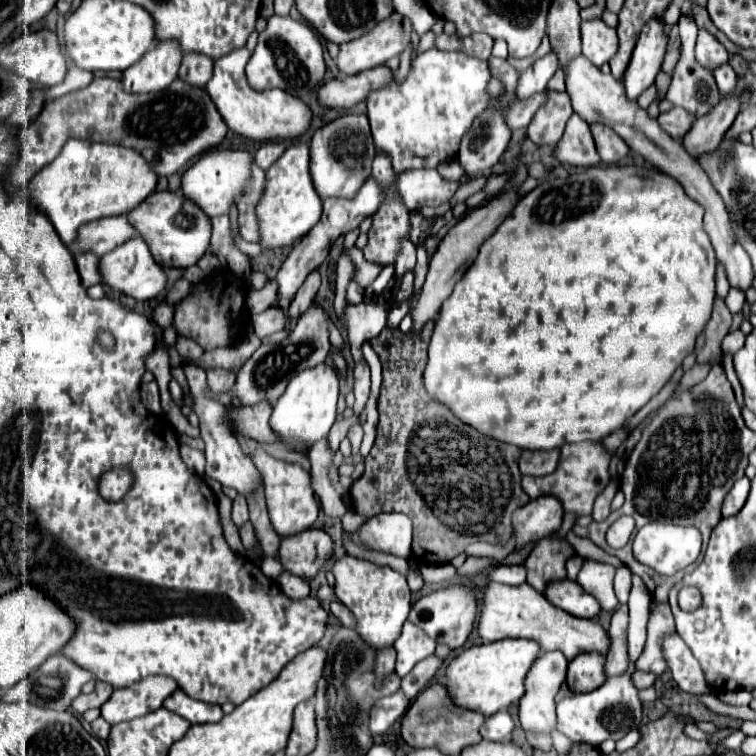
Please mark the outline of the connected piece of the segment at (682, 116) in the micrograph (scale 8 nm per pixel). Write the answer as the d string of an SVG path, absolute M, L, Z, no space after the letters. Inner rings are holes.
M674 107L668 113L658 115L658 125L672 139L682 139L682 135L686 135L686 131L692 127L692 123L694 123L694 119L690 119L690 115L686 115L686 111L682 111L680 107Z

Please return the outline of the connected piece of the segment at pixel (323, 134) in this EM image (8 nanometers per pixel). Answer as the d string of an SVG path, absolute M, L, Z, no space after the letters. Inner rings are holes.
M342 115L332 123L320 127L310 139L310 171L314 175L314 187L322 199L328 197L350 197L366 177L372 173L374 143L366 115Z

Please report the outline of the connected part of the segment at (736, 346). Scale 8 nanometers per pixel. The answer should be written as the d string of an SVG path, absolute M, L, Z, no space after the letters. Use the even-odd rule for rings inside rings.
M738 329L738 331L730 331L726 337L724 337L724 341L722 341L722 351L724 353L736 353L736 351L740 351L744 347L744 333Z

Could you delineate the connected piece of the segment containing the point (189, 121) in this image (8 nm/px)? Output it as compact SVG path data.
M108 77L94 79L88 87L46 103L42 113L20 129L20 157L10 165L10 171L6 171L2 187L10 195L18 193L44 165L58 157L58 151L62 151L68 139L134 149L152 163L152 171L156 175L168 177L198 153L216 147L224 139L226 131L228 127L218 115L214 103L210 103L210 97L206 97L206 91L186 87L180 79L166 87L166 91L158 91L154 95L126 95L120 81Z

